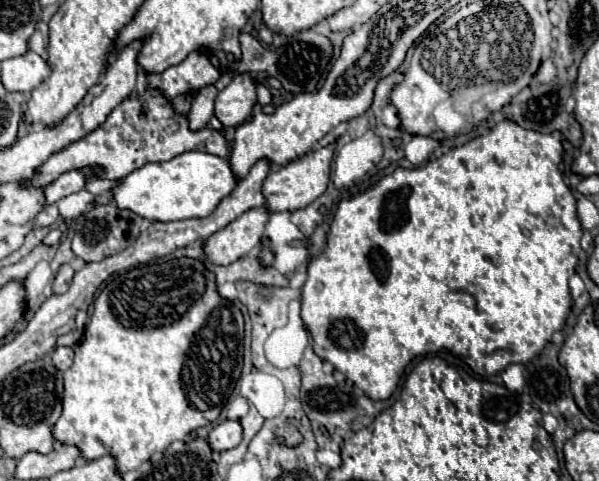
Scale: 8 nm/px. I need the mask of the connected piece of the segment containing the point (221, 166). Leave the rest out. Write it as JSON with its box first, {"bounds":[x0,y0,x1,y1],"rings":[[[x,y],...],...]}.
{"bounds":[112,152,236,222],"rings":[[[184,152],[168,162],[146,164],[140,170],[130,172],[112,188],[112,196],[118,208],[130,210],[146,220],[176,222],[208,216],[218,202],[228,196],[236,186],[228,160],[208,152]]]}

